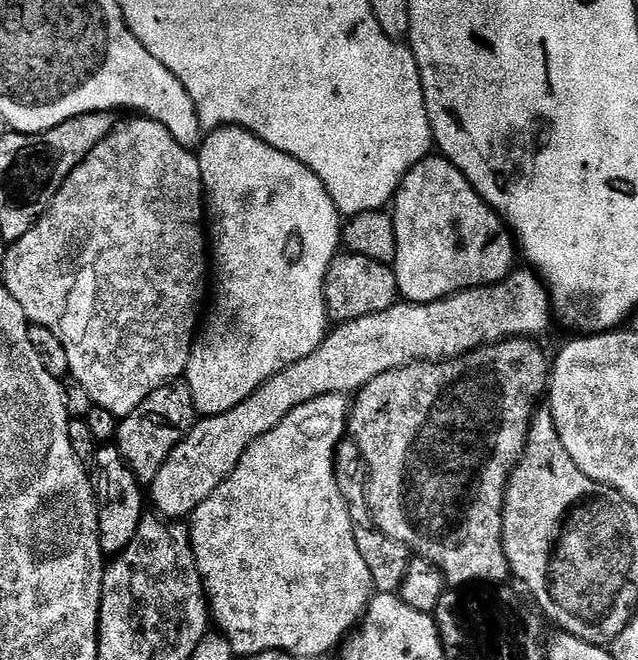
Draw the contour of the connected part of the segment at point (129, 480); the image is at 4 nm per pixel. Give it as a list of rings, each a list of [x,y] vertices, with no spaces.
[[[112,442],[97,447],[90,464],[90,475],[96,495],[100,549],[105,557],[111,558],[126,550],[126,546],[130,546],[130,538],[138,534],[138,526],[146,515],[146,492],[136,475],[128,469],[128,463],[122,458],[119,448]]]

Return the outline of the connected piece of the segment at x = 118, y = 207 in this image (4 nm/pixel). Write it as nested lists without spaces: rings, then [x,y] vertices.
[[[128,118],[125,124],[117,123],[111,134],[102,138],[90,154],[62,182],[58,194],[49,202],[48,209],[36,219],[36,225],[22,239],[15,241],[4,256],[3,287],[16,299],[18,306],[32,324],[42,326],[62,342],[66,350],[70,376],[81,383],[86,394],[98,408],[110,410],[118,418],[129,416],[154,390],[166,383],[176,382],[188,371],[192,341],[202,320],[206,293],[210,288],[210,248],[206,243],[206,197],[199,155],[193,149],[182,147],[158,122],[147,118]]]

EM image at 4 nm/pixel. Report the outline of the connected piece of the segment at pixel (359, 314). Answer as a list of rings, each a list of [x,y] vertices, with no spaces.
[[[348,252],[338,254],[328,267],[324,283],[324,302],[328,307],[329,321],[336,324],[366,318],[370,314],[382,314],[382,310],[390,310],[398,303],[399,296],[395,271],[387,264],[374,262],[374,258],[362,258]]]

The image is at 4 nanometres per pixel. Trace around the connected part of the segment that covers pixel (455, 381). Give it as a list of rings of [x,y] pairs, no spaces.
[[[513,336],[511,340],[500,340],[496,344],[486,344],[451,360],[435,362],[417,362],[401,368],[390,370],[386,374],[378,374],[374,382],[355,393],[348,413],[348,432],[350,439],[356,443],[368,469],[368,509],[373,522],[386,534],[386,538],[394,538],[394,542],[402,542],[409,553],[419,559],[429,560],[444,576],[449,585],[468,584],[471,580],[504,580],[509,579],[508,559],[504,553],[502,542],[502,518],[504,517],[504,495],[508,489],[508,479],[519,462],[524,448],[528,444],[528,431],[532,425],[532,417],[537,411],[536,399],[545,395],[550,379],[550,356],[536,345],[532,338]]]

